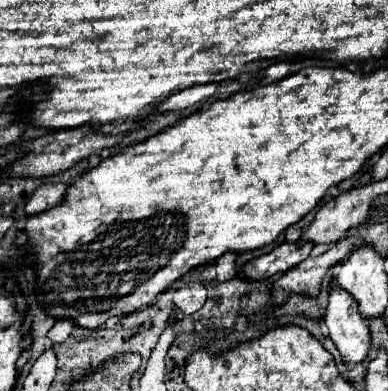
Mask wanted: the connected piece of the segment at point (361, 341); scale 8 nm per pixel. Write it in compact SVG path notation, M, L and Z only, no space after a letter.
M330 287L324 321L330 331L330 339L350 367L366 357L370 349L368 323L364 321L364 317L360 317L356 301L352 301L348 293L344 293L344 289Z

